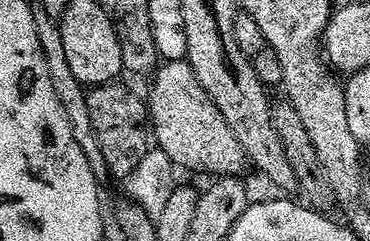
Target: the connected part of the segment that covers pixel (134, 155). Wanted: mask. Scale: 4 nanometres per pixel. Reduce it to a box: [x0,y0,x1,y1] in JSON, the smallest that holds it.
[85,81,151,181]

